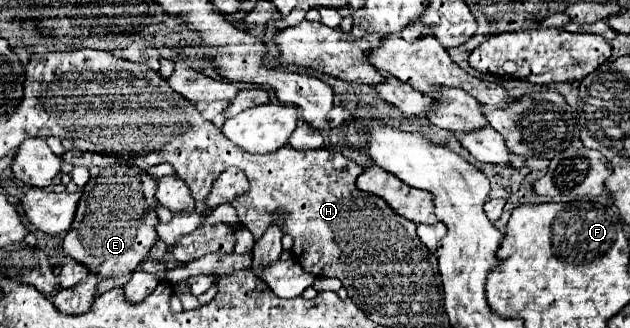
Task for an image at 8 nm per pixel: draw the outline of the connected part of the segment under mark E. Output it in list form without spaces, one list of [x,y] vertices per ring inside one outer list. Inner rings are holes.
[[[65,152],[63,160],[73,166],[87,166],[91,170],[91,178],[83,188],[83,198],[77,206],[73,226],[63,240],[65,254],[87,266],[89,272],[97,274],[101,280],[135,272],[135,268],[149,256],[149,250],[157,240],[157,180],[149,178],[145,172],[141,172],[141,168],[127,164],[127,160],[117,156]]]

